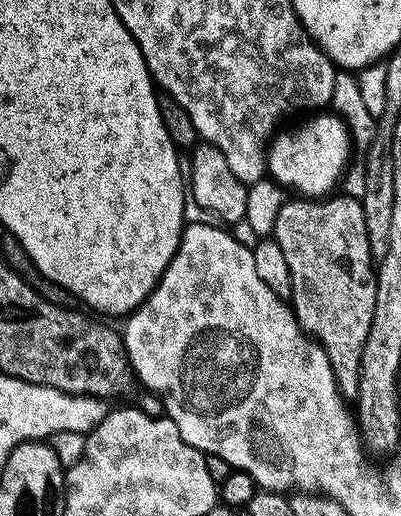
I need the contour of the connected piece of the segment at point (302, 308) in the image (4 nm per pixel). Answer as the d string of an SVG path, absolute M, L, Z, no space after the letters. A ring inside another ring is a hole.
M328 195L323 199L296 199L300 201L285 200L277 213L276 222L273 223L271 236L275 237L278 245L282 247L282 255L286 255L286 267L290 267L290 308L296 315L296 322L326 351L330 367L336 376L336 386L345 398L352 399L360 390L362 347L366 347L366 335L370 335L370 323L374 319L376 270L361 198L336 196Z

